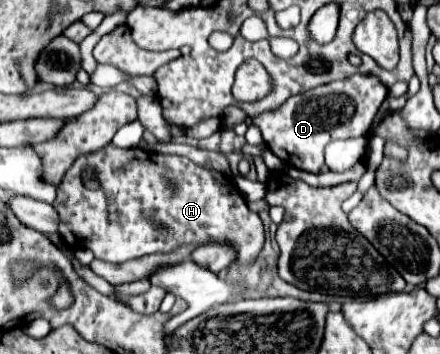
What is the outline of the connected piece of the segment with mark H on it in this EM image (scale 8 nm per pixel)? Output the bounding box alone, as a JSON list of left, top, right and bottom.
[54,144,264,264]

